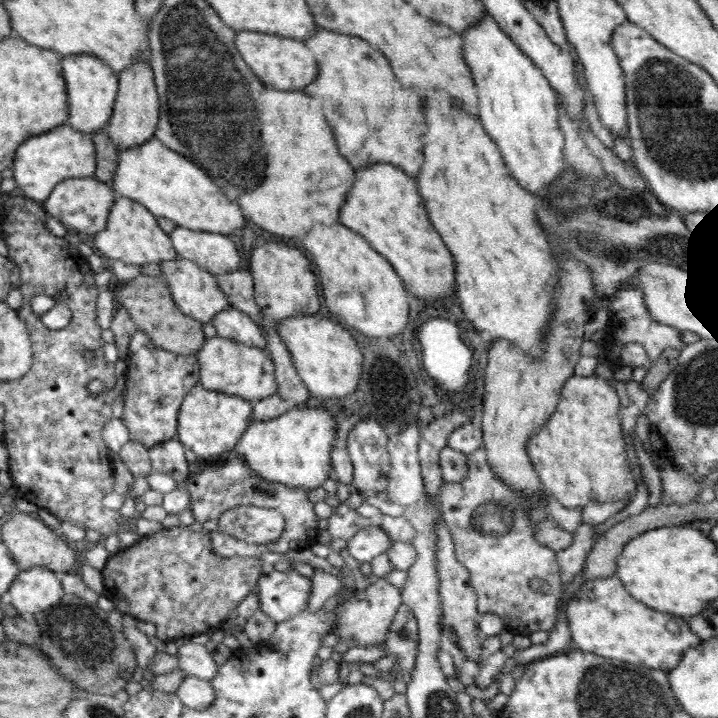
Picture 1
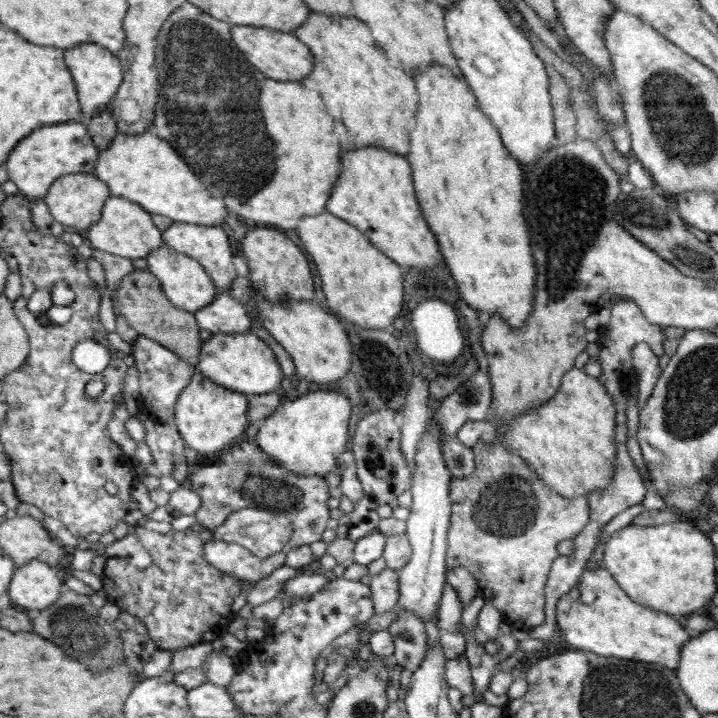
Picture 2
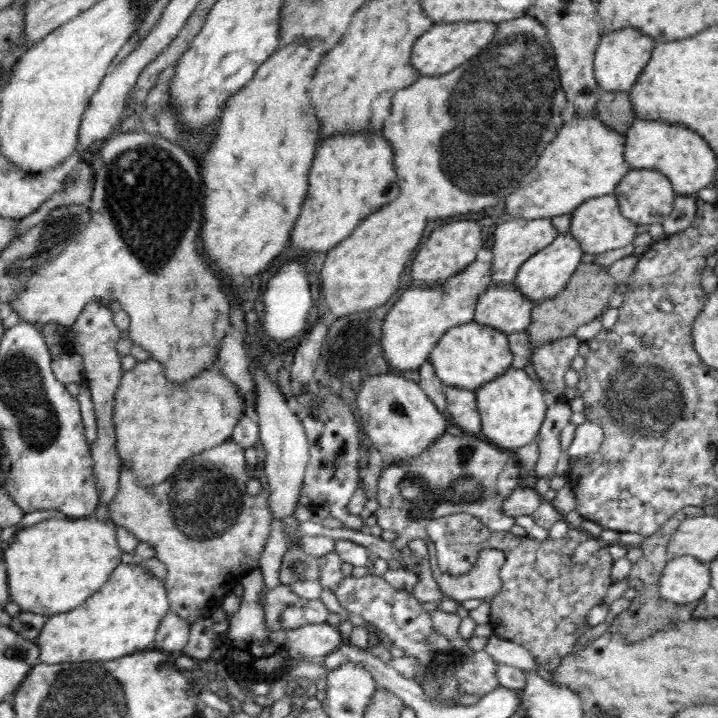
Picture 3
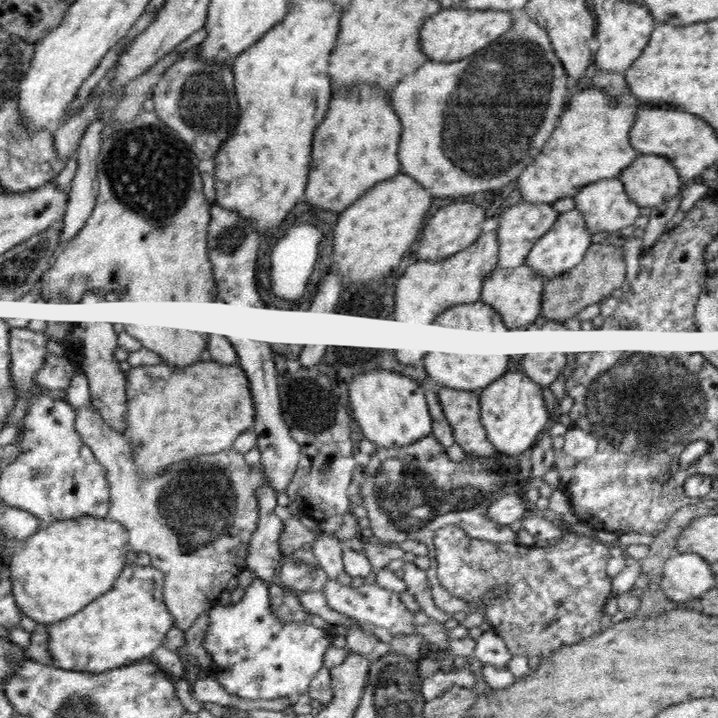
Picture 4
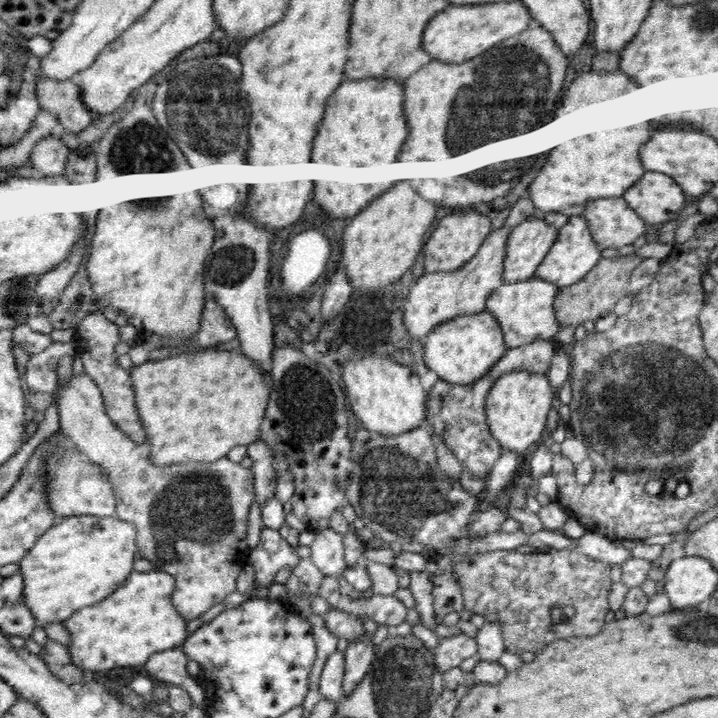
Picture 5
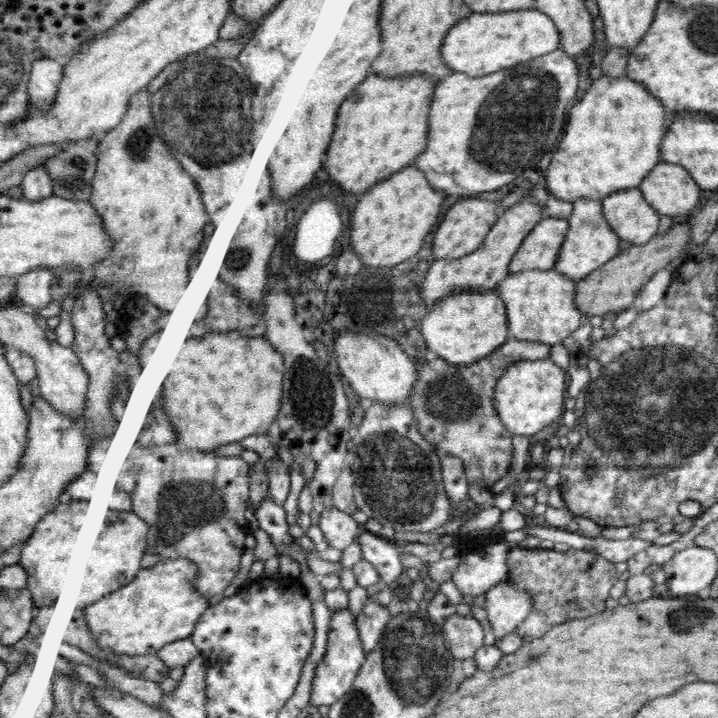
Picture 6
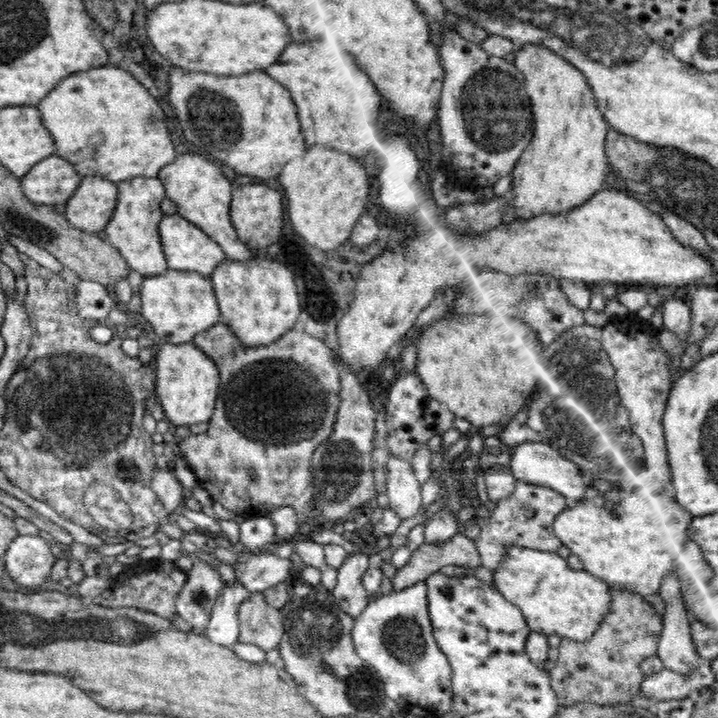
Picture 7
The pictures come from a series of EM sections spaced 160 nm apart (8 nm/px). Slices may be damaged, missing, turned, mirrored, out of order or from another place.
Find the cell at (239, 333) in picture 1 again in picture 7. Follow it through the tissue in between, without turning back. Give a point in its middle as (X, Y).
(178, 305)

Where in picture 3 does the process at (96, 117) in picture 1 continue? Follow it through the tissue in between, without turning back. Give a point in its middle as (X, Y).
(620, 55)

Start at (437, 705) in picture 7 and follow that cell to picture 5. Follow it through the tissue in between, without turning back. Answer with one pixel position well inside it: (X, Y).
(331, 678)

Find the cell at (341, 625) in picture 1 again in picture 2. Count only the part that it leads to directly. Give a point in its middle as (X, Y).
(385, 586)

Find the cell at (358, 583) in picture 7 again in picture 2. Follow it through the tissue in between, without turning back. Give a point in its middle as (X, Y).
(360, 709)

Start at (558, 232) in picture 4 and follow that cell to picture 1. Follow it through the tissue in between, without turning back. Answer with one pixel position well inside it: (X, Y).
(195, 290)

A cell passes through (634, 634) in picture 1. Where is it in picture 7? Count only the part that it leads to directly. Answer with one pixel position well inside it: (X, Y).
(566, 602)

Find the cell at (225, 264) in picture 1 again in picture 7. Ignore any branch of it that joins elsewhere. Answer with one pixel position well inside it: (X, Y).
(188, 248)

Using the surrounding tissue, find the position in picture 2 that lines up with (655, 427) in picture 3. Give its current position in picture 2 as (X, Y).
(62, 427)

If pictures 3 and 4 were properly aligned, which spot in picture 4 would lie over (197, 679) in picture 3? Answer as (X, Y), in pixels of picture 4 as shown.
(197, 687)

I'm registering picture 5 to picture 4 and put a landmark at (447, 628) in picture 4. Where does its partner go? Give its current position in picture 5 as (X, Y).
(449, 632)

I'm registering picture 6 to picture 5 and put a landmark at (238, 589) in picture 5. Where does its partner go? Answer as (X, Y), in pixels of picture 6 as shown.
(246, 577)

